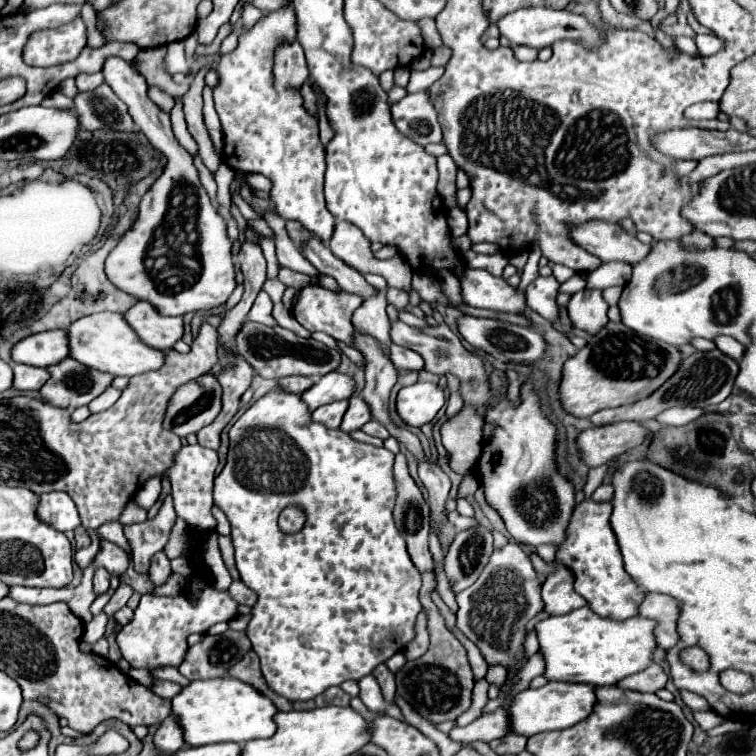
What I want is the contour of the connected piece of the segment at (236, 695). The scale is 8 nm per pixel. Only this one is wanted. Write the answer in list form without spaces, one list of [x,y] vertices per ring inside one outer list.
[[[213,678],[193,680],[173,698],[173,716],[183,728],[187,746],[205,746],[217,742],[249,742],[255,738],[269,738],[275,732],[273,714],[277,708],[261,696],[253,686],[239,682],[237,678]]]

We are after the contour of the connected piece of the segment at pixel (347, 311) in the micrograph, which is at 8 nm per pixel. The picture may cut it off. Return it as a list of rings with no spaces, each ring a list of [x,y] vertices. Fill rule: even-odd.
[[[305,286],[301,288],[297,300],[295,300],[295,306],[293,306],[293,316],[295,320],[307,328],[309,332],[325,332],[329,336],[333,336],[335,340],[355,348],[355,338],[353,338],[353,324],[351,324],[351,316],[353,312],[359,308],[363,300],[355,294],[347,294],[347,292],[331,292],[323,286]]]

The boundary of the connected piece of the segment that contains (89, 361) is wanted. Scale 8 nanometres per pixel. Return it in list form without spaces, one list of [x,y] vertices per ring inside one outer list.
[[[99,312],[83,316],[75,320],[65,332],[69,342],[69,356],[81,362],[83,366],[105,374],[131,378],[149,370],[157,370],[163,364],[163,350],[143,346],[139,338],[131,334],[131,328],[123,322],[123,316],[115,312]]]

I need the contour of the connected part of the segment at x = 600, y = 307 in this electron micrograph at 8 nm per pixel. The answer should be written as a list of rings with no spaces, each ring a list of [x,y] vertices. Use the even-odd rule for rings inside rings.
[[[597,288],[575,292],[567,304],[573,326],[589,334],[597,334],[607,324],[607,308],[609,304],[603,300],[603,290]]]

